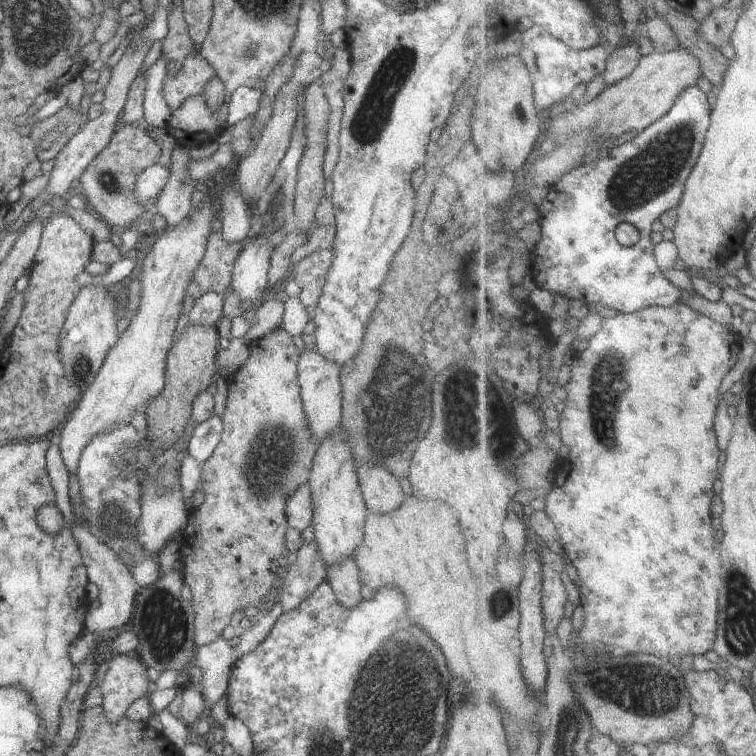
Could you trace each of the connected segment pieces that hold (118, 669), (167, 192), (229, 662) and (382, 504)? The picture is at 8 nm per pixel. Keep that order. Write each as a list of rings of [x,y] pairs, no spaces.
[[[129,653],[113,656],[99,686],[104,716],[110,724],[116,724],[135,700],[148,697],[151,682],[145,666],[135,654]]]
[[[177,147],[172,154],[171,174],[168,184],[157,196],[154,211],[162,214],[170,228],[178,226],[193,210],[190,199],[192,192],[200,187],[188,172],[186,151]]]
[[[229,635],[196,648],[195,664],[202,670],[202,682],[197,686],[208,708],[225,695],[230,672],[239,655],[230,644]]]
[[[362,466],[357,469],[363,500],[372,514],[390,514],[400,508],[404,492],[398,480],[384,466]]]

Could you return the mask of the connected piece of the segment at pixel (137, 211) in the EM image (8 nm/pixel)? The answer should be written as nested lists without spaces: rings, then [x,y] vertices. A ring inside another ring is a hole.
[[[119,122],[115,125],[110,144],[86,166],[80,176],[79,194],[83,194],[86,204],[92,212],[109,226],[118,225],[128,228],[140,216],[146,214],[141,204],[134,200],[134,184],[139,174],[160,160],[161,144],[150,137],[148,128],[142,125],[130,125]]]

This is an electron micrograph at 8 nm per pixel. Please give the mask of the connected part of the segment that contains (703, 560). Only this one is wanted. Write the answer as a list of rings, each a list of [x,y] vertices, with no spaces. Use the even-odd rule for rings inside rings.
[[[684,301],[670,306],[670,308],[664,308],[664,306],[652,306],[652,308],[646,308],[646,310],[638,310],[638,312],[632,313],[615,313],[610,317],[603,319],[604,328],[590,340],[590,346],[582,351],[581,356],[573,363],[572,377],[568,383],[568,392],[570,396],[567,396],[566,404],[563,408],[561,417],[561,435],[565,443],[570,447],[569,462],[572,467],[567,479],[563,486],[554,488],[546,493],[546,514],[551,526],[554,526],[552,522],[556,522],[558,530],[560,530],[560,536],[564,540],[564,546],[570,554],[570,560],[574,560],[576,569],[579,571],[580,582],[577,585],[582,590],[582,598],[584,598],[584,608],[586,608],[586,626],[582,630],[582,640],[586,644],[592,644],[594,648],[600,648],[600,644],[606,644],[606,646],[612,646],[612,648],[624,648],[626,652],[624,654],[654,654],[654,656],[660,656],[660,658],[666,658],[666,656],[700,656],[700,654],[708,654],[710,650],[716,648],[716,640],[718,640],[718,628],[720,628],[720,590],[722,590],[722,542],[716,538],[716,528],[714,528],[714,512],[712,512],[712,506],[715,502],[714,484],[716,480],[722,477],[722,470],[718,469],[720,466],[720,456],[722,456],[722,450],[718,446],[718,436],[716,436],[716,410],[718,410],[718,404],[720,404],[720,386],[724,382],[724,378],[738,366],[740,362],[740,352],[742,352],[742,339],[743,337],[736,333],[732,327],[724,326],[720,322],[713,318],[710,318],[707,314],[694,310],[691,306],[688,306]],[[684,442],[688,442],[690,450],[686,452],[684,450]]]

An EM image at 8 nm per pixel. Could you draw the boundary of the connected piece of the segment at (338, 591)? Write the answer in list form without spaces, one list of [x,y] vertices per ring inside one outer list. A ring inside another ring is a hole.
[[[353,556],[342,560],[340,564],[325,568],[325,571],[326,581],[331,586],[336,600],[342,606],[354,608],[360,600],[363,600],[360,591],[364,584],[361,583],[358,567]]]

